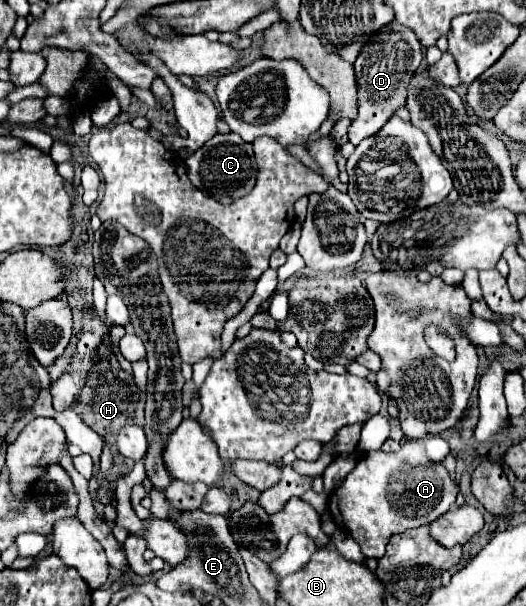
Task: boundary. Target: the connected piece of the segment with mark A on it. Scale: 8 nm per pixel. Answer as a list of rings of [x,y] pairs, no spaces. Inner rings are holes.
[[[405,444],[399,452],[391,454],[381,450],[367,452],[329,496],[327,512],[339,528],[353,536],[365,558],[381,558],[395,532],[417,528],[421,520],[425,524],[433,522],[451,508],[457,492],[459,488],[443,464],[431,462],[421,444]]]

